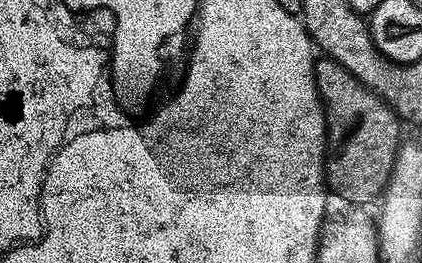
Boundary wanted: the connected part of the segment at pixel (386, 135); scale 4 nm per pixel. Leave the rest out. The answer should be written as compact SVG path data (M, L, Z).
M319 57L314 64L314 79L326 112L327 187L354 206L381 199L398 155L398 115L335 58Z

